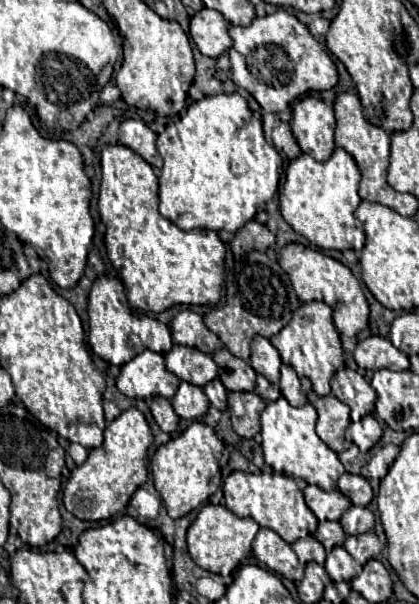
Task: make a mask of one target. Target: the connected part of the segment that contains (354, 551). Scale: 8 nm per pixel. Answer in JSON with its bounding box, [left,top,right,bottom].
[343,532,383,564]

